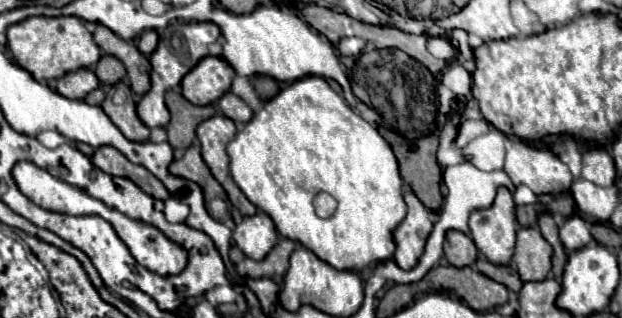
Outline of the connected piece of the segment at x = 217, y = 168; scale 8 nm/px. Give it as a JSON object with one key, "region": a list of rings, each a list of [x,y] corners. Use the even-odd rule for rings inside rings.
{"region":[[[215,115],[197,127],[201,153],[213,177],[223,185],[223,189],[229,195],[229,201],[233,203],[233,207],[241,211],[241,215],[253,215],[257,213],[257,207],[243,195],[243,191],[235,185],[229,173],[229,157],[225,153],[225,147],[235,137],[235,133],[237,133],[235,123],[223,115]]]}

